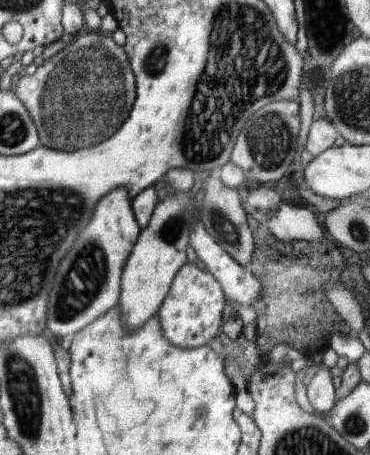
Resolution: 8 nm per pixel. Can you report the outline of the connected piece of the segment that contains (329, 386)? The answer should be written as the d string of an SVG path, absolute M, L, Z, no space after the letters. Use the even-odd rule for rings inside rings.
M322 361L318 366L318 371L310 382L308 382L308 385L305 386L305 395L310 404L312 404L312 408L319 415L326 416L337 401L337 390L334 388L332 381L336 371L326 367Z

